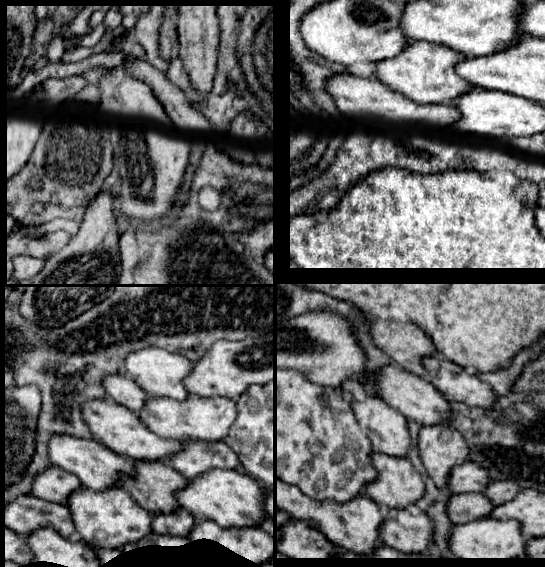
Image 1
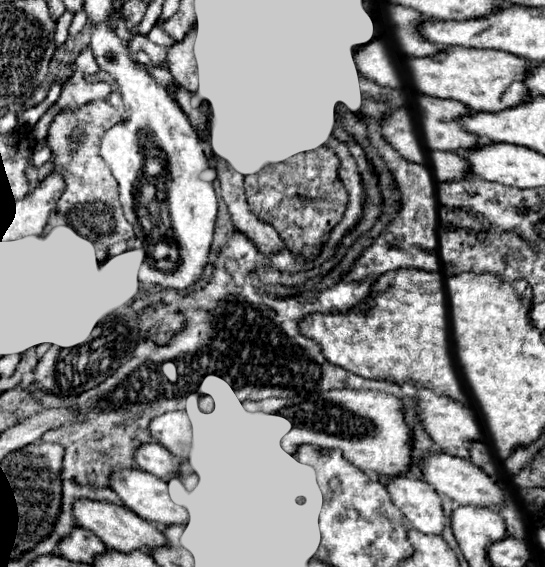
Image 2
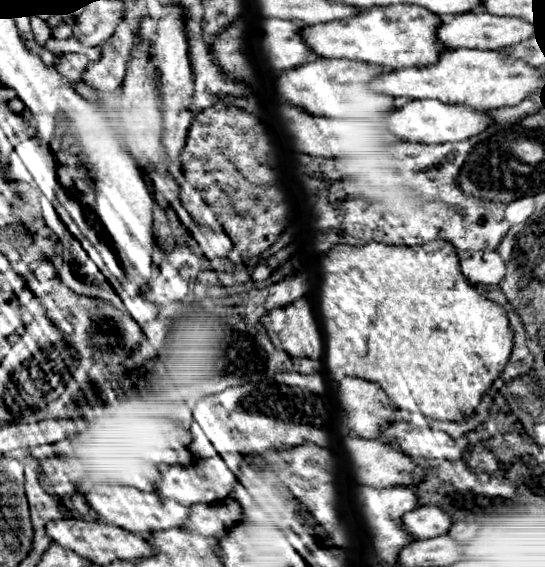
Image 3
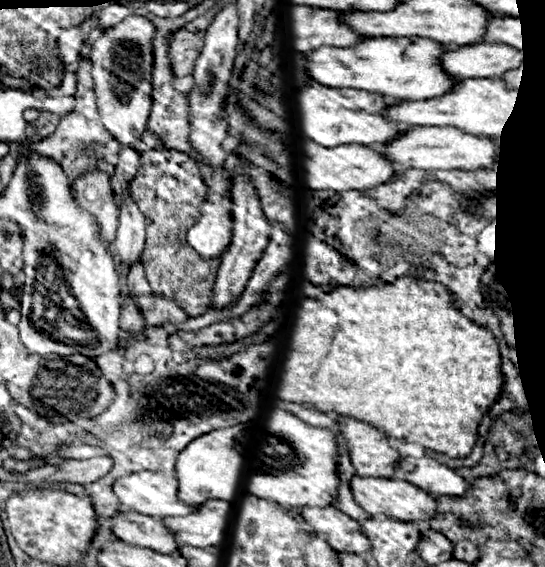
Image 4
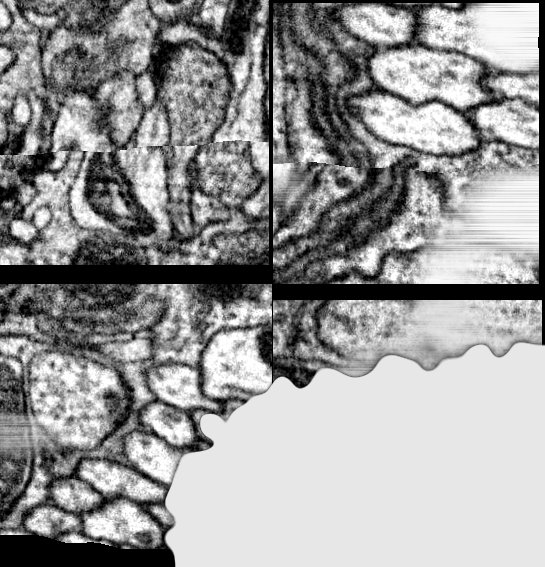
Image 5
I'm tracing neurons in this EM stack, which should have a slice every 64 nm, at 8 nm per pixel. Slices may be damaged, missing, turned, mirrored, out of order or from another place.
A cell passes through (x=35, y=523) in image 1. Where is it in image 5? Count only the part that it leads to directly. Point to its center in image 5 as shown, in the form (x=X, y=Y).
(x=46, y=520)

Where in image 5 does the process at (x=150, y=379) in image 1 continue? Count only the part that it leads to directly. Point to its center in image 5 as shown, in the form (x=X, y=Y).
(x=178, y=386)

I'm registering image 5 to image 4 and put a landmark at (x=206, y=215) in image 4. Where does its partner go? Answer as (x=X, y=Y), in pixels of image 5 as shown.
(x=234, y=118)

